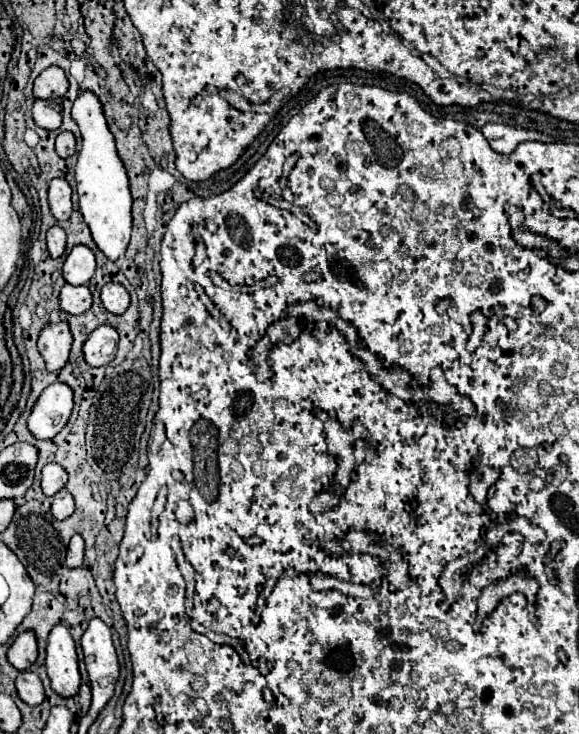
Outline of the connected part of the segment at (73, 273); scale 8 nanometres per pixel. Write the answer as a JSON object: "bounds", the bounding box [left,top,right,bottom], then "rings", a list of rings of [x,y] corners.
{"bounds":[64,246,96,284],"rings":[[[74,246],[64,262],[64,278],[68,284],[88,284],[96,270],[94,252],[88,246]]]}

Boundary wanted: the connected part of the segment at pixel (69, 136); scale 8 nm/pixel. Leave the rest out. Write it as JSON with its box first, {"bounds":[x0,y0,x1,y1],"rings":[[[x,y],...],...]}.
{"bounds":[56,132,76,158],"rings":[[[60,132],[58,138],[56,138],[56,152],[62,156],[62,158],[68,158],[74,154],[74,148],[76,148],[76,138],[72,132]]]}

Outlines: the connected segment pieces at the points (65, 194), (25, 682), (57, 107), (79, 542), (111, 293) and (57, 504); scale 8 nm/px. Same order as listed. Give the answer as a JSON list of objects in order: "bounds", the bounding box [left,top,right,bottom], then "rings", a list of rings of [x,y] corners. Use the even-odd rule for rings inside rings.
[{"bounds":[48,178,72,220],"rings":[[[54,178],[48,188],[48,202],[56,220],[68,220],[72,214],[72,188],[64,178]]]},{"bounds":[16,670,44,706],"rings":[[[22,670],[16,678],[16,690],[18,690],[18,696],[30,704],[30,706],[38,706],[42,700],[44,700],[44,686],[42,686],[42,680],[36,672],[32,670]]]},{"bounds":[32,98,62,130],"rings":[[[62,98],[36,100],[32,108],[32,118],[36,126],[44,130],[58,130],[62,124]]]},{"bounds":[66,534,84,568],"rings":[[[76,534],[70,544],[68,544],[68,554],[66,554],[66,566],[70,568],[78,568],[82,566],[82,558],[84,558],[84,540],[80,534]]]},{"bounds":[102,284,130,314],"rings":[[[106,284],[102,288],[102,304],[112,314],[124,314],[130,306],[130,294],[122,284]]]},{"bounds":[52,490,74,520],"rings":[[[58,490],[52,496],[52,514],[56,520],[64,520],[74,512],[74,498],[72,494],[68,494],[68,490]]]}]

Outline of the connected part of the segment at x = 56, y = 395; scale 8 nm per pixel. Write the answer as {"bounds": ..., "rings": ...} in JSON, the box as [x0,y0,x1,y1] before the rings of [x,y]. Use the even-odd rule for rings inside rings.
{"bounds":[28,382,74,440],"rings":[[[66,382],[50,384],[38,398],[28,428],[38,440],[54,438],[68,422],[74,408],[74,392]]]}

